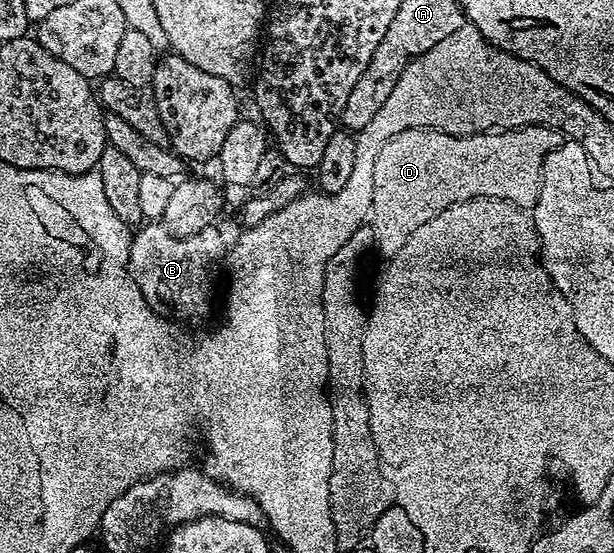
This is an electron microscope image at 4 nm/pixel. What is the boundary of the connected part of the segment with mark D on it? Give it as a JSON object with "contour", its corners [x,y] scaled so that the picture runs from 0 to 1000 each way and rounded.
{"contour":[[[875,224],[819,237],[779,239],[769,246],[739,246],[738,242],[715,239],[710,231],[668,231],[640,250],[634,250],[634,257],[627,257],[627,264],[621,264],[621,278],[614,278],[614,293],[607,293],[607,373],[604,374],[601,409],[611,420],[609,454],[612,458],[619,456],[624,467],[635,467],[640,459],[647,459],[647,452],[653,452],[653,445],[660,445],[660,430],[666,430],[666,423],[673,423],[673,416],[681,416],[687,405],[699,401],[699,394],[712,394],[712,387],[718,387],[718,380],[731,380],[731,373],[738,373],[744,365],[775,362],[785,354],[795,354],[811,362],[827,362],[831,369],[840,369],[844,376],[853,380],[870,378],[875,358],[881,351],[888,286],[894,278],[901,278],[901,271],[907,271],[907,264],[914,264],[919,251],[917,241],[907,237],[907,233]]]}

